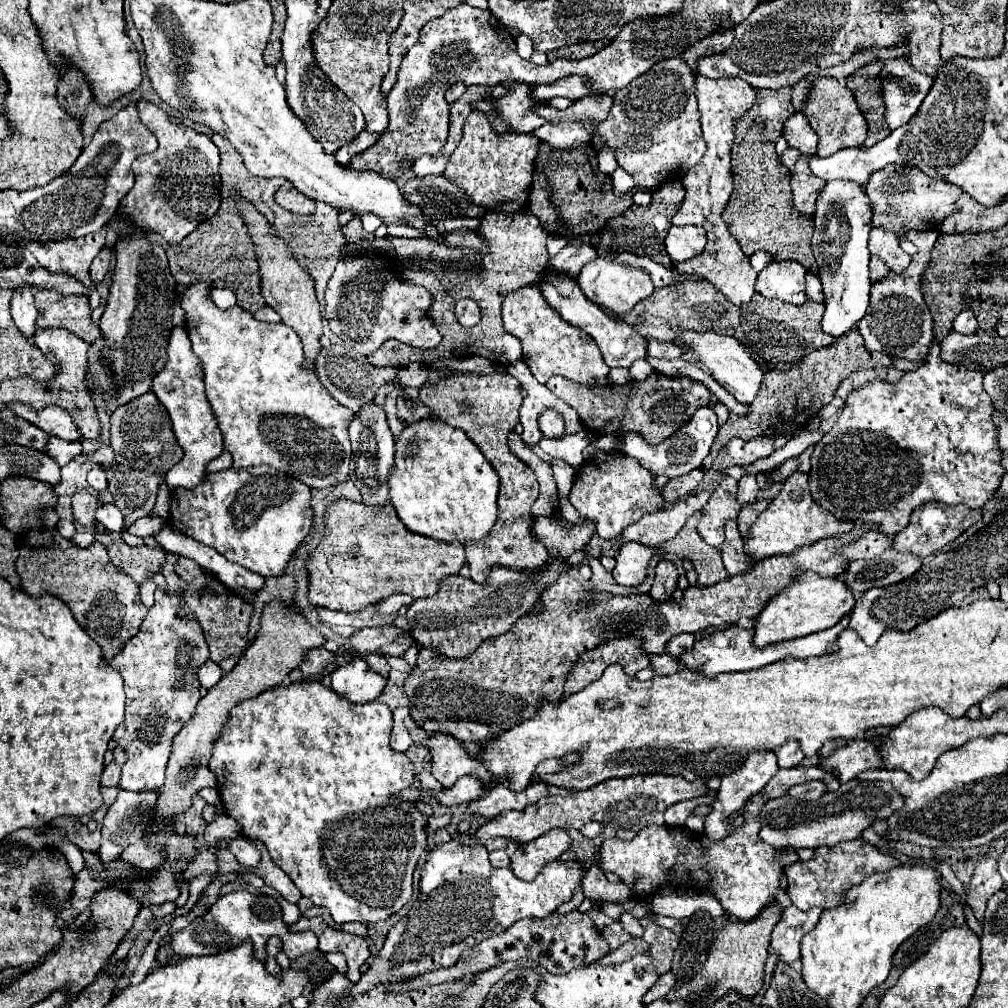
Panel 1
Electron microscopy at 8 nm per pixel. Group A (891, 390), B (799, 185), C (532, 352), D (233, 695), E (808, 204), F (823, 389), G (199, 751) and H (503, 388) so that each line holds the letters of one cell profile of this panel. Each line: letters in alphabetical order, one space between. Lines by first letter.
A
B E
C
D G
F
H

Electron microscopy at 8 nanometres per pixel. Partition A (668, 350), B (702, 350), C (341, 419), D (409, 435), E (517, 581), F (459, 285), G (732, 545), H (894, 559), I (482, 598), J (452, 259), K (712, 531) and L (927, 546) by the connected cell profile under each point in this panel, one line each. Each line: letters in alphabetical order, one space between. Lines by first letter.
A
B
C
D
E I
F J
G
H
K
L

